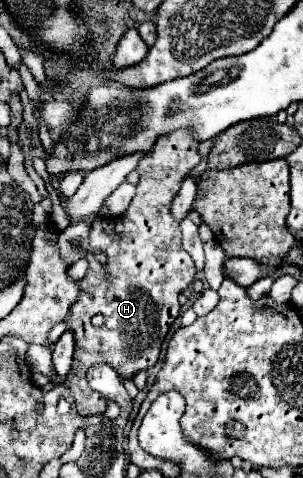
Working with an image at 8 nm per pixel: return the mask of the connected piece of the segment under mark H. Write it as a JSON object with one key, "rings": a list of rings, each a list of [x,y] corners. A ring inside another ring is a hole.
{"rings":[[[176,130],[170,136],[160,138],[154,150],[136,166],[140,182],[128,210],[116,218],[96,216],[90,224],[90,246],[86,254],[88,270],[80,280],[82,292],[66,316],[66,326],[74,332],[76,350],[64,386],[74,396],[78,416],[104,414],[108,408],[108,400],[88,386],[88,368],[94,364],[108,364],[122,382],[152,368],[172,322],[180,314],[178,296],[194,282],[196,268],[180,244],[180,224],[174,222],[170,204],[186,172],[198,162],[198,142],[190,132]],[[98,250],[108,254],[106,264],[100,264],[94,258]],[[94,314],[106,318],[102,328],[92,326],[90,318]]]}

